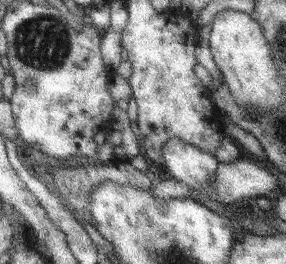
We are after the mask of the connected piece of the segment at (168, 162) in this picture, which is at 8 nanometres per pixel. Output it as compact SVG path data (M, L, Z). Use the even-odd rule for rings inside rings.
M172 137L162 144L162 157L166 167L163 173L166 176L174 176L190 188L203 193L210 192L208 184L212 176L216 176L216 168L219 167L215 154L188 144L178 137Z

